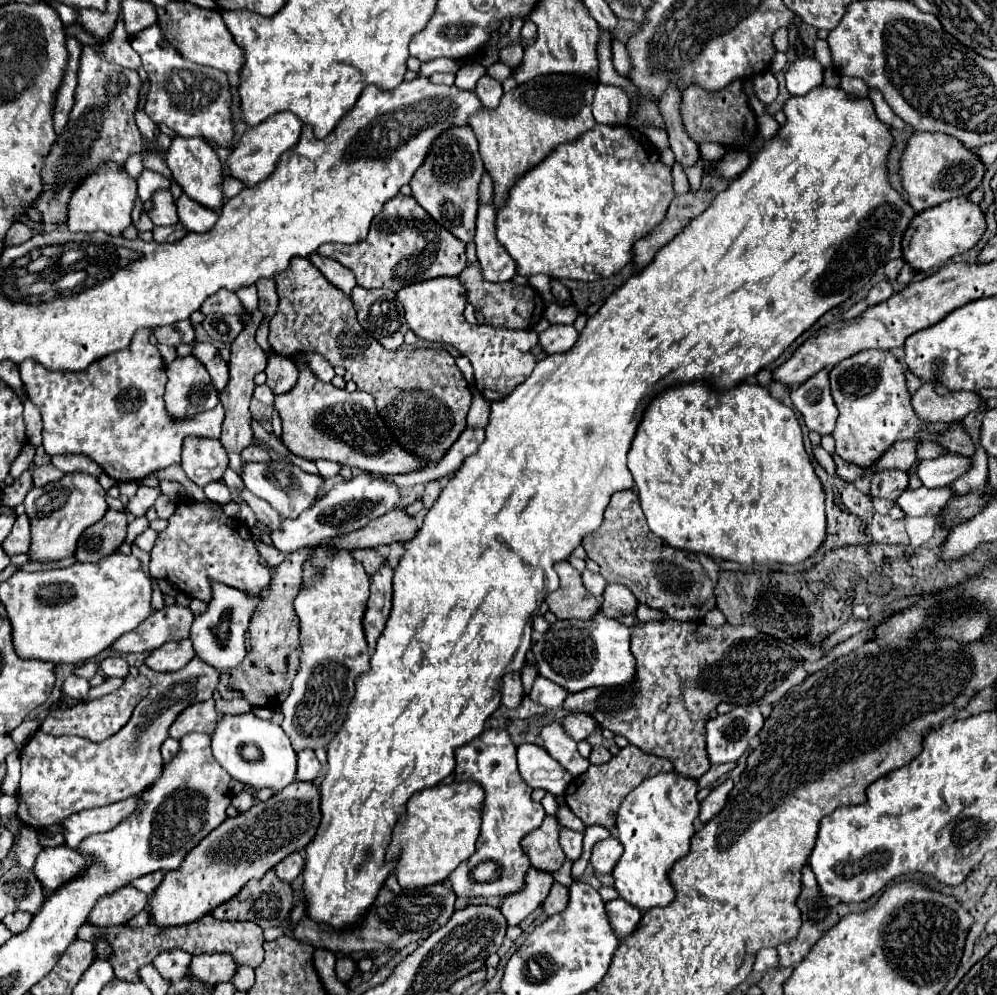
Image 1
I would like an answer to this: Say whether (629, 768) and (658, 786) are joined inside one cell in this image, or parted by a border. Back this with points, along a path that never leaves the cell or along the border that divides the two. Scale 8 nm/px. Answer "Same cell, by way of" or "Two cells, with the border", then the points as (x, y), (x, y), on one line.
Two cells, with the border (616, 835), (616, 815), (628, 793), (631, 793), (638, 785), (641, 785), (642, 781), (658, 776), (658, 773), (675, 771)

